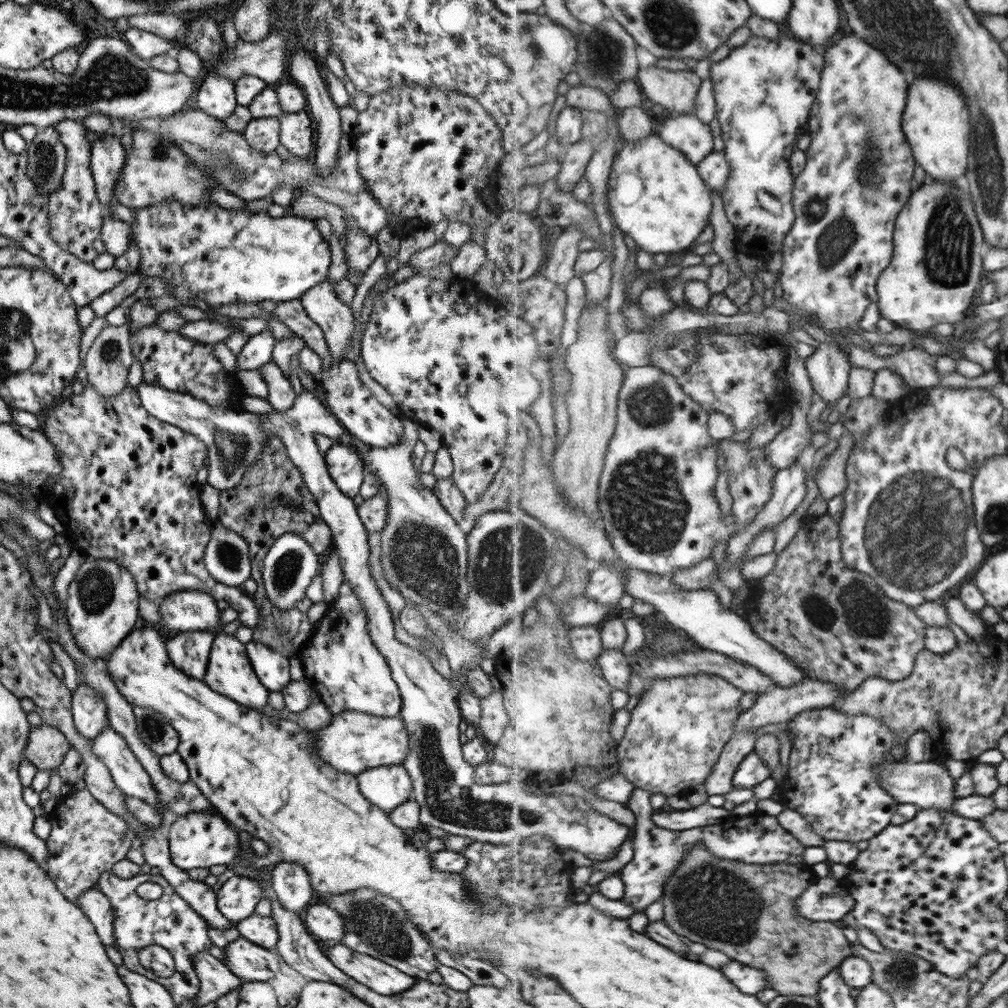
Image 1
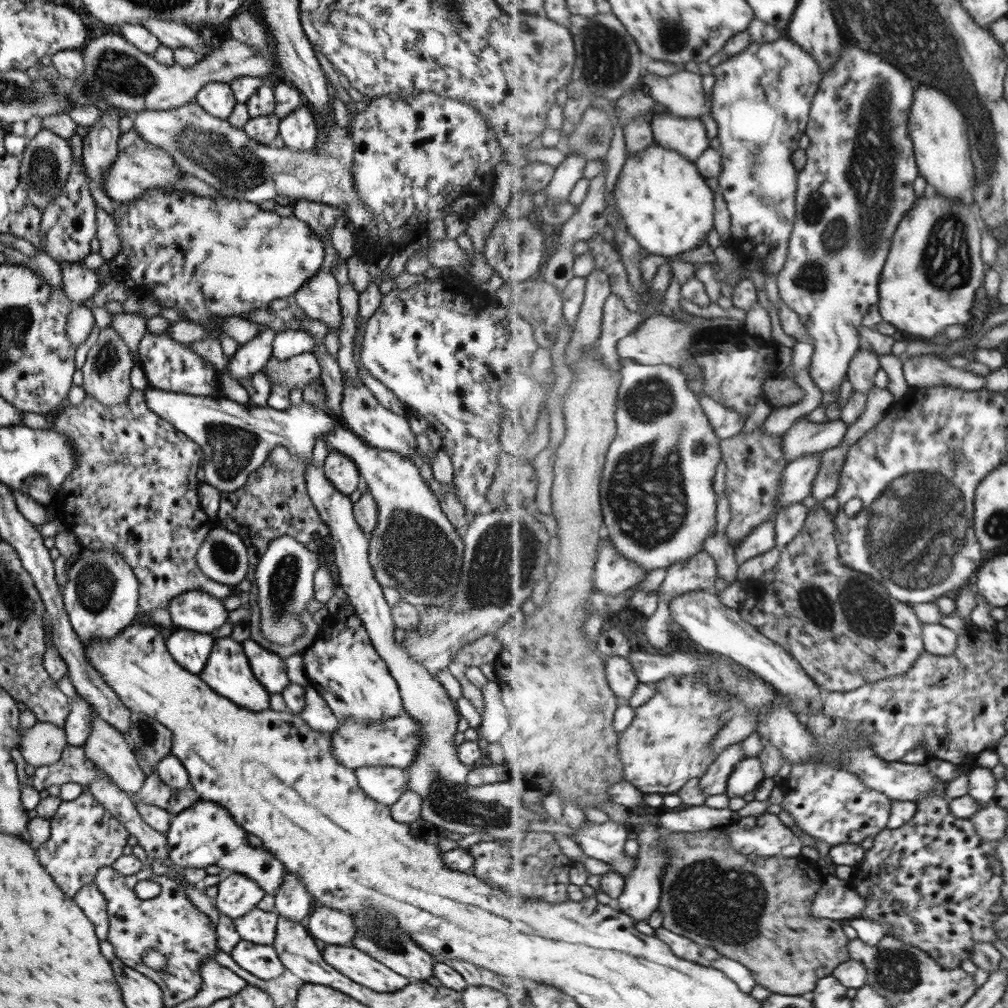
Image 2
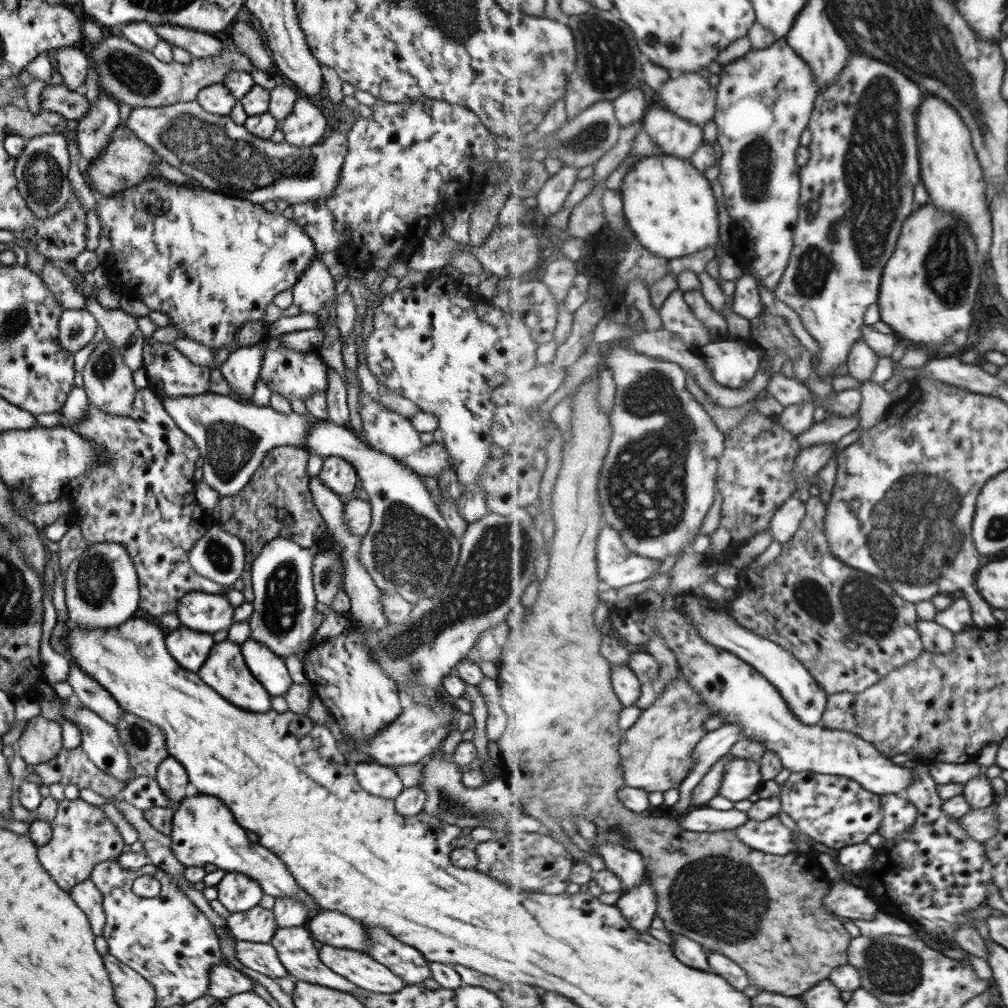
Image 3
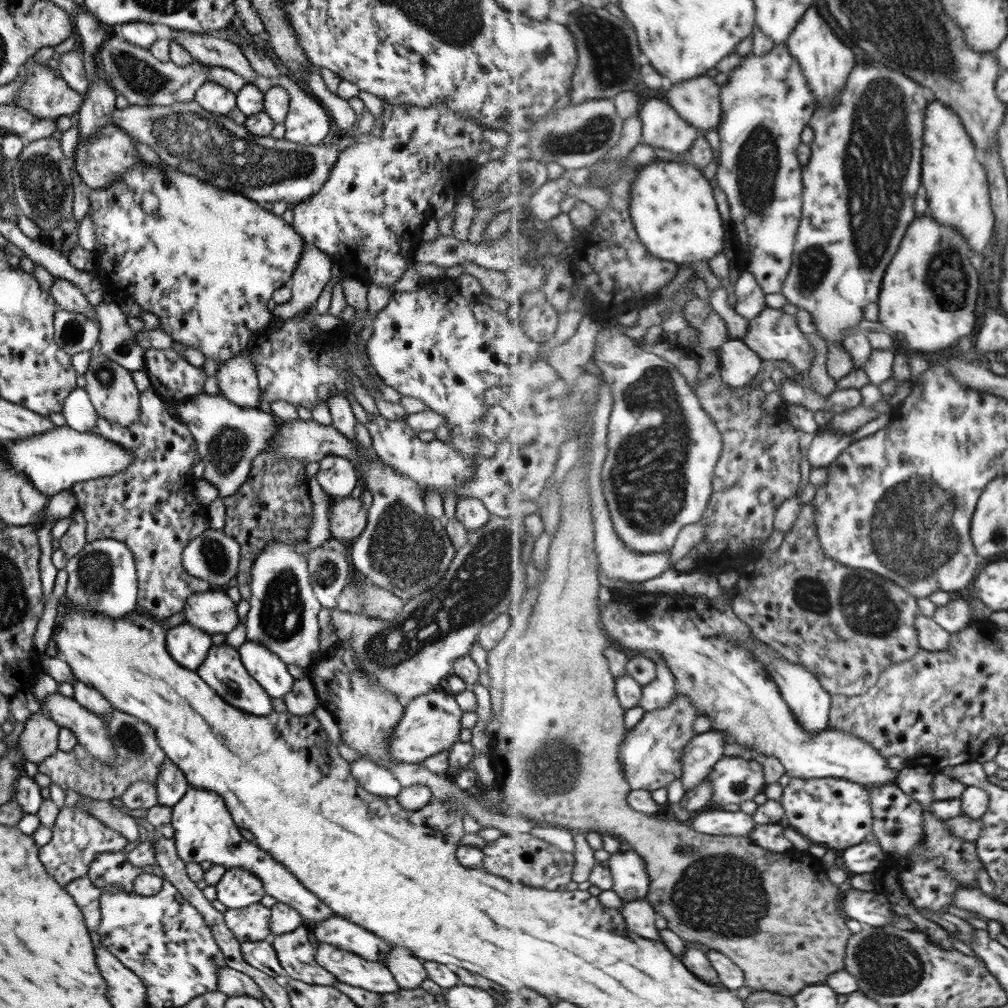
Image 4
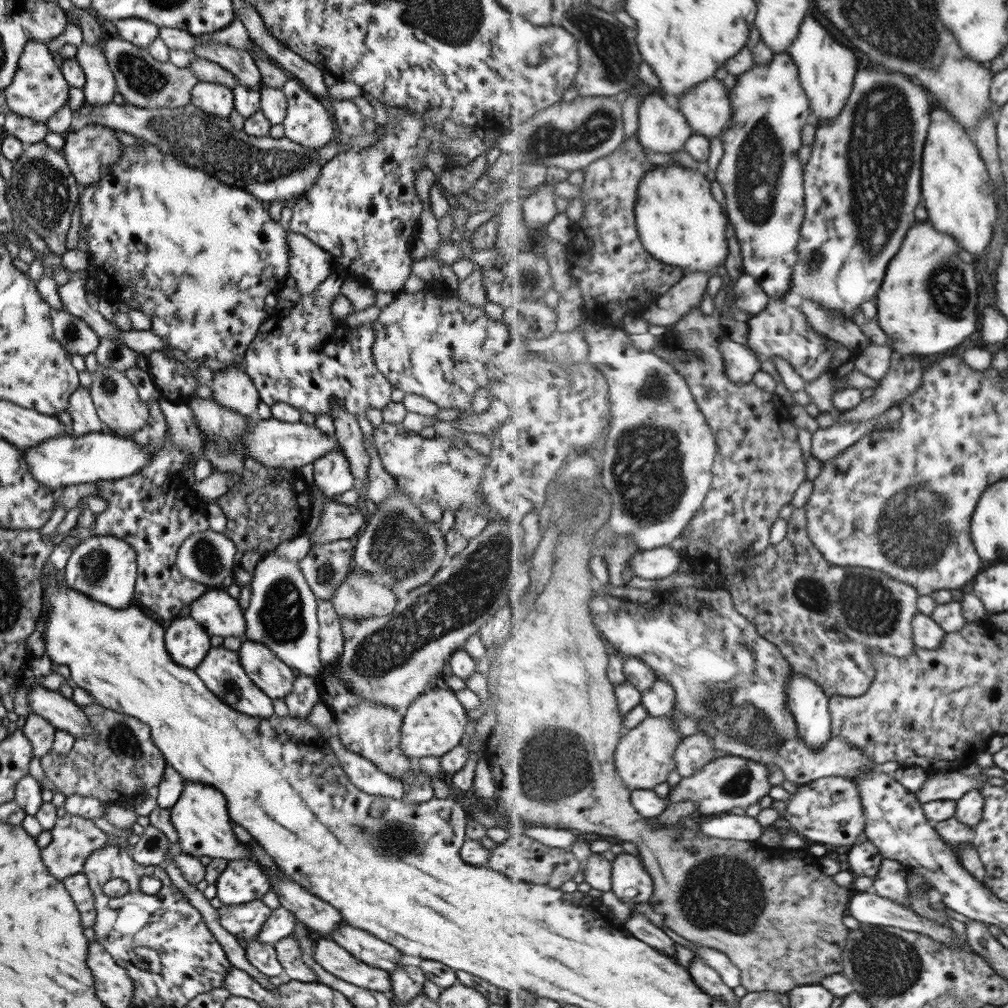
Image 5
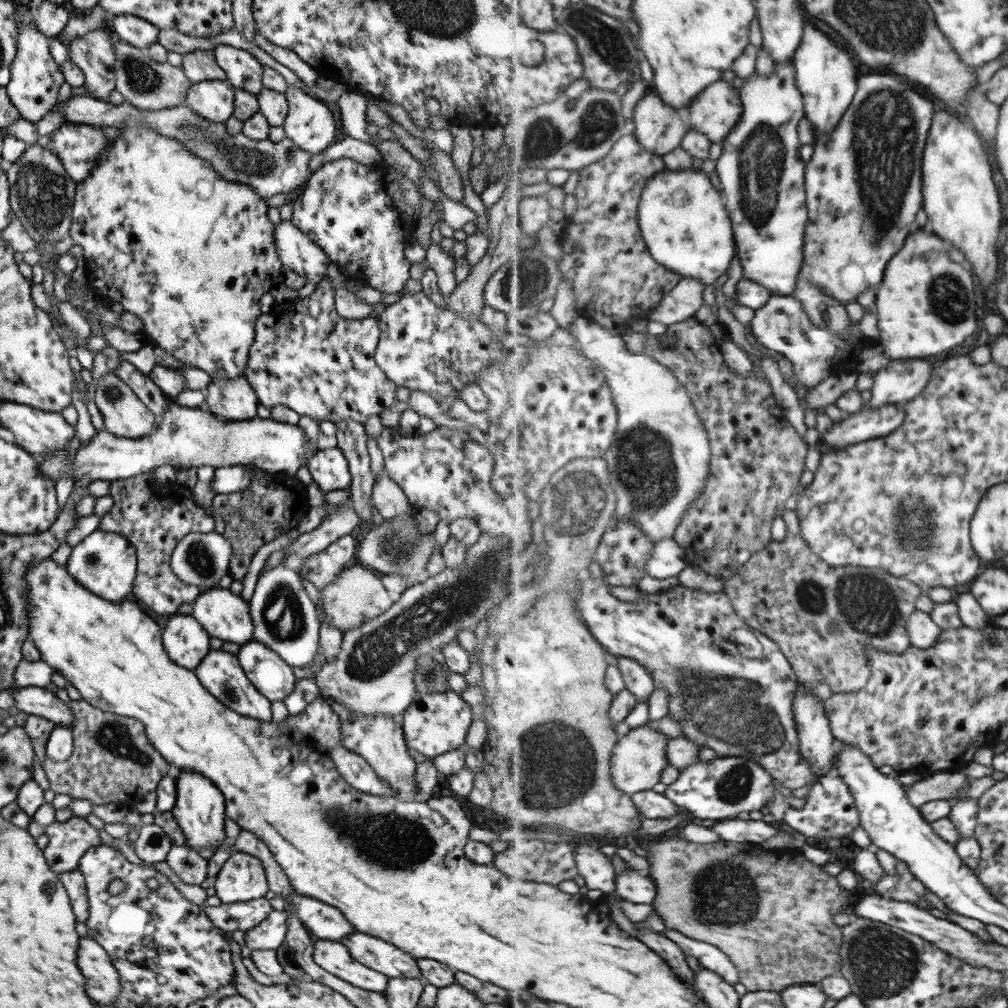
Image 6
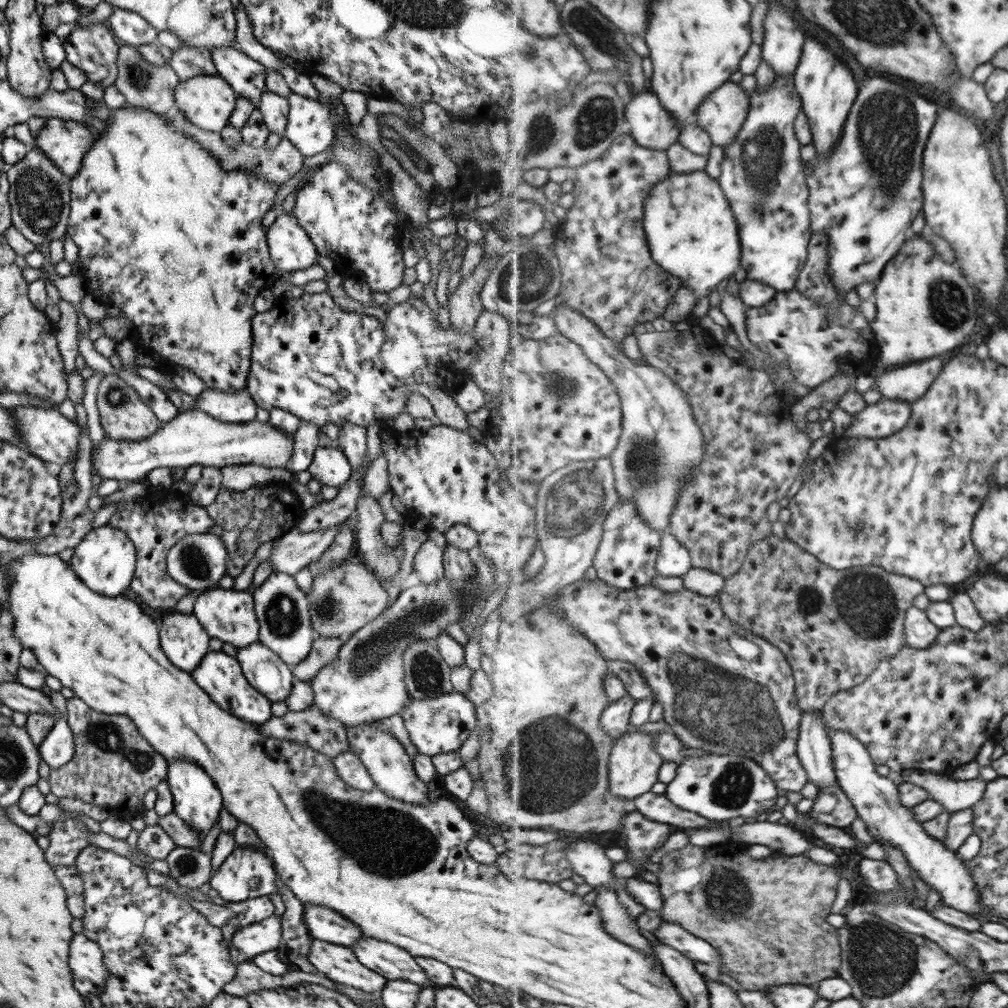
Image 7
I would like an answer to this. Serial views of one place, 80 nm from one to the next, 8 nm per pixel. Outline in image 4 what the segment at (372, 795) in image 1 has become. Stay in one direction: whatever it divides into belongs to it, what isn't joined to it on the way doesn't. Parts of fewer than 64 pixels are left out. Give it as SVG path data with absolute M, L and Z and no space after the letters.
M365 756L348 761L348 765L358 786L369 794L389 798L400 796L402 787L385 766L371 761Z

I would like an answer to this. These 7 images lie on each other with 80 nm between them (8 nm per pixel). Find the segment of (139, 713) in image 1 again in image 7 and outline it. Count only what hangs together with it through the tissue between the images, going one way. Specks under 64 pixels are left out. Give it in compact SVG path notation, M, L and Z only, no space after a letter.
M75 696L66 701L65 713L74 753L69 762L50 769L51 794L57 798L79 798L87 804L101 806L109 815L125 821L140 816L145 810L141 802L143 794L164 780L167 761L137 733L130 718L97 712Z

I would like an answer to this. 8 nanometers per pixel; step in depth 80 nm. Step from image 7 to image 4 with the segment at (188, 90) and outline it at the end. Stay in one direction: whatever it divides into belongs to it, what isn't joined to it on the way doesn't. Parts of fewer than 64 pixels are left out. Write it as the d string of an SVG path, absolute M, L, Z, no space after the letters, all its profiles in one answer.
M211 81L199 86L193 100L199 104L200 109L222 116L226 116L236 108L234 94Z

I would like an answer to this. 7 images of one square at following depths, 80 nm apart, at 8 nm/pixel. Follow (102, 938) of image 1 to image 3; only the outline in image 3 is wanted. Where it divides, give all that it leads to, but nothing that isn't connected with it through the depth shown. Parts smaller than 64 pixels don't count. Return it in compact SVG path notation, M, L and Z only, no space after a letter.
M89 879L82 880L73 885L68 893L77 908L87 917L94 936L101 935L104 925L104 912L102 911L102 894L95 888Z

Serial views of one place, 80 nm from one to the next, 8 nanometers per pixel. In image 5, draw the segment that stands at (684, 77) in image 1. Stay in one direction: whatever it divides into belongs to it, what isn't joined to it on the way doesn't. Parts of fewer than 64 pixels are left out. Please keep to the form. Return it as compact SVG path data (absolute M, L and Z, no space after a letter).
M710 78L677 96L673 104L683 112L695 133L711 138L721 137L733 119L730 90L722 80Z

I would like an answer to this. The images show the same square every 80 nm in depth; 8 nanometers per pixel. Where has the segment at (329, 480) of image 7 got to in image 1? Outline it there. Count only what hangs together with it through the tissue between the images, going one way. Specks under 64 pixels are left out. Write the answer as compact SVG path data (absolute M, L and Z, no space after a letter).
M333 440L333 444L323 456L323 461L331 481L339 492L351 499L359 494L365 467L361 456L355 453L350 445L339 444Z

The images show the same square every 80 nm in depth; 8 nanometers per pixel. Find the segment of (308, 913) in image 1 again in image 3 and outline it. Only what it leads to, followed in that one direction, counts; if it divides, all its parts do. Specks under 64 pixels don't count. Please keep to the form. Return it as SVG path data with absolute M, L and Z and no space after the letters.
M321 909L305 923L316 945L367 953L367 934L363 926L346 914Z

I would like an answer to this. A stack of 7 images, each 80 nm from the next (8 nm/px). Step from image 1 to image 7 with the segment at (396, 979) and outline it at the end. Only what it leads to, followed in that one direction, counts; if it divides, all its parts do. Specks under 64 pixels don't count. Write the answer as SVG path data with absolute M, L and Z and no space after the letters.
M312 939L307 961L315 971L332 982L350 986L369 994L379 994L385 979L357 962L351 948Z

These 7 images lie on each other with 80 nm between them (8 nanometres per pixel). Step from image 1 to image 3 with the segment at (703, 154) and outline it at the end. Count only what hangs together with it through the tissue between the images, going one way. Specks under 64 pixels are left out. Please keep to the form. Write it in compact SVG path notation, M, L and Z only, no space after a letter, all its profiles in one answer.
M651 104L643 120L644 129L651 138L664 150L666 154L673 154L683 159L691 160L696 150L705 143L704 128L680 118L671 110L659 108L658 104Z

